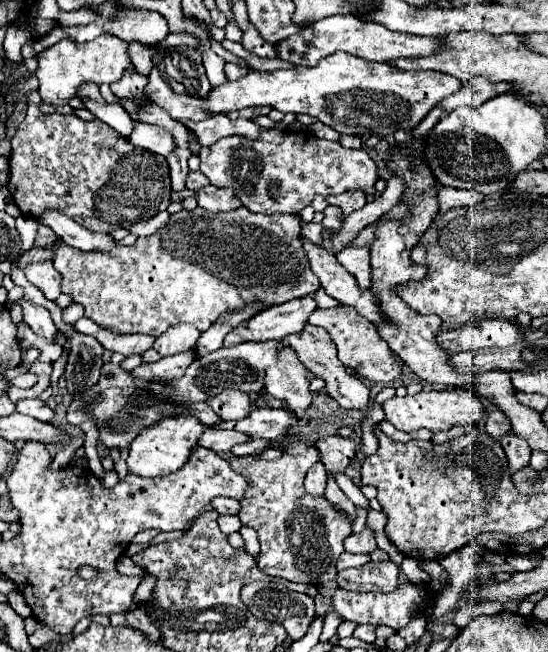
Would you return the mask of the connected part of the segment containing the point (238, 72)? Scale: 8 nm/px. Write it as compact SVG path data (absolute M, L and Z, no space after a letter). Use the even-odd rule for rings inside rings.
M225 63L225 77L227 77L227 79L237 81L237 79L241 79L245 73L249 73L247 67L239 67L237 63Z

